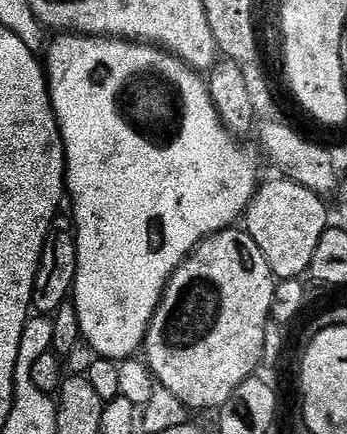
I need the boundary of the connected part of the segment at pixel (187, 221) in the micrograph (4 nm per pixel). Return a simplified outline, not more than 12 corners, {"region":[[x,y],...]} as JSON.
{"region":[[61,33],[71,302],[140,352],[169,278],[259,186],[208,82]]}

